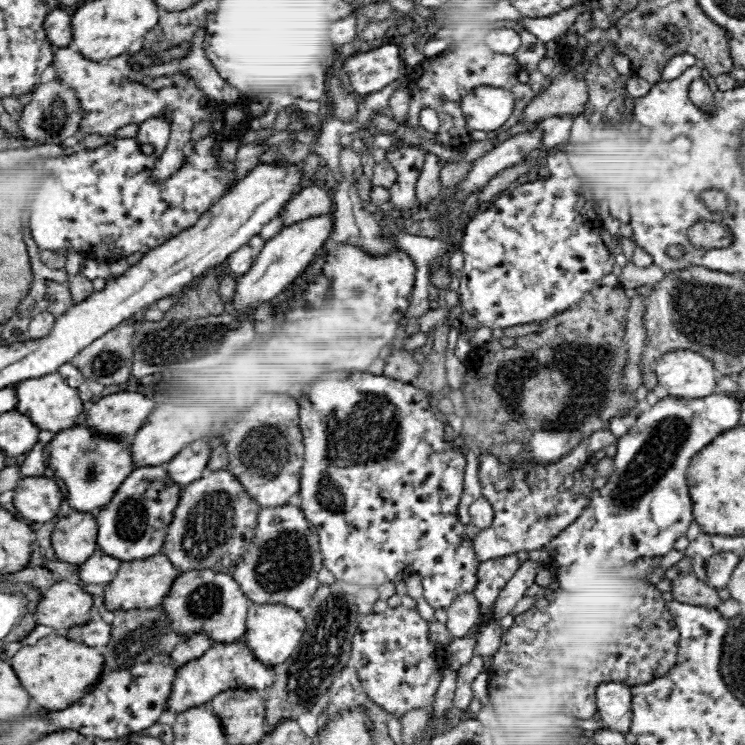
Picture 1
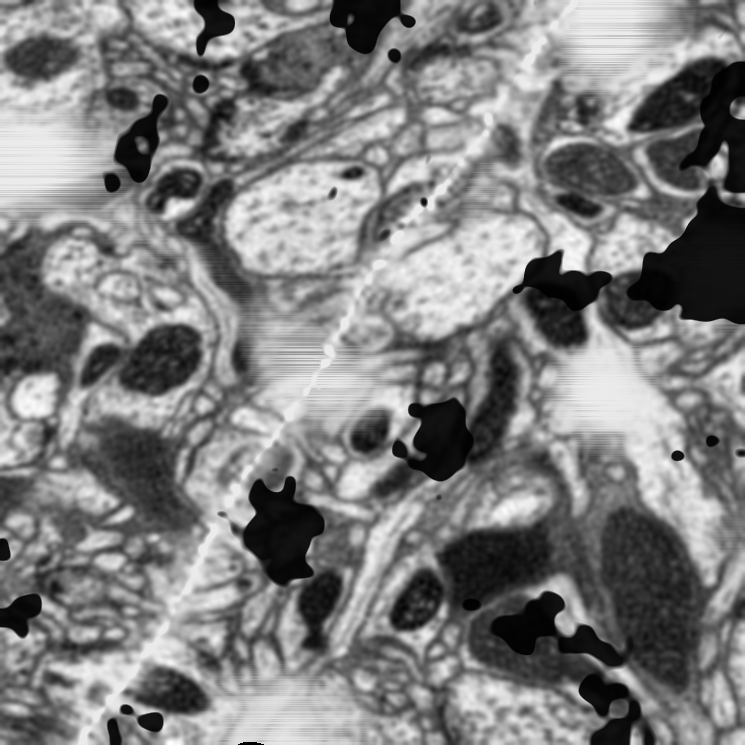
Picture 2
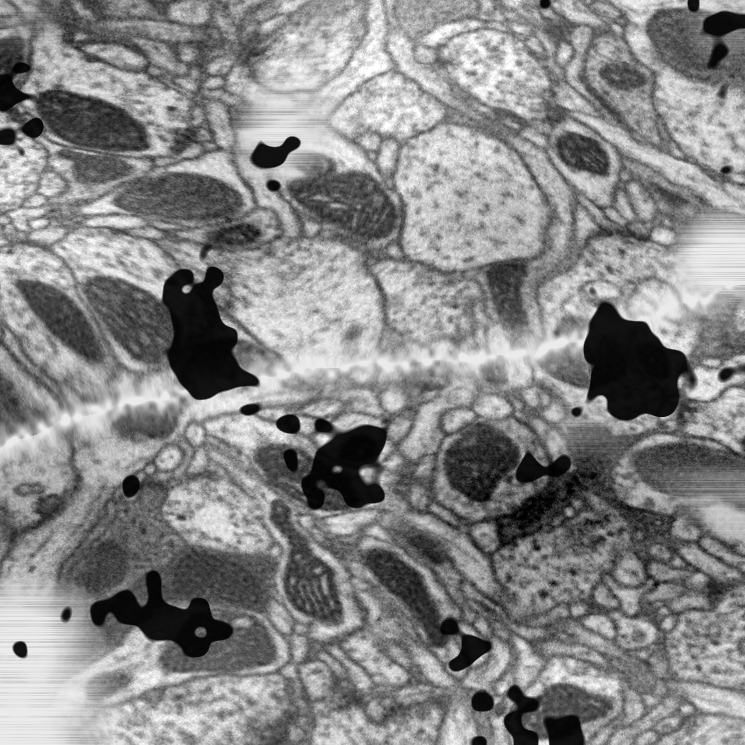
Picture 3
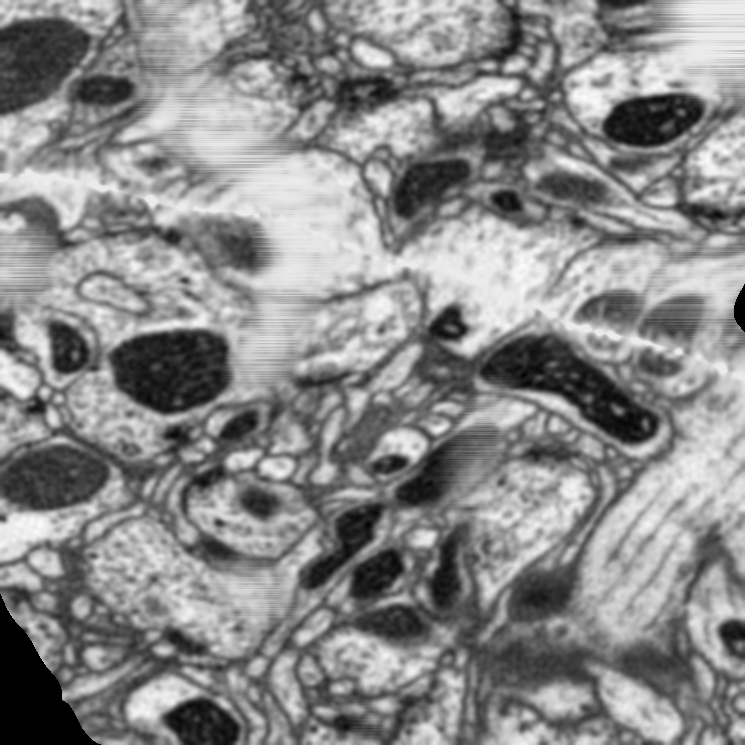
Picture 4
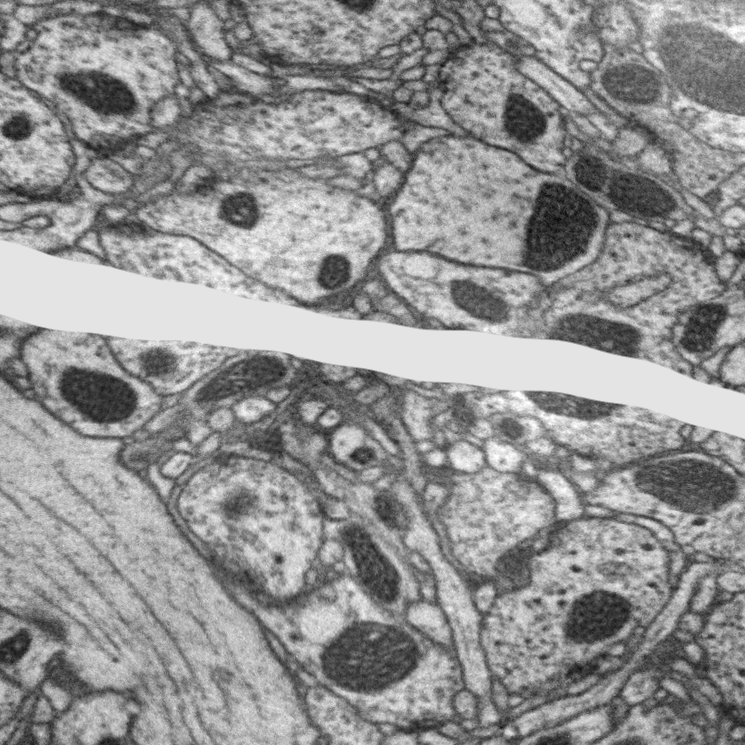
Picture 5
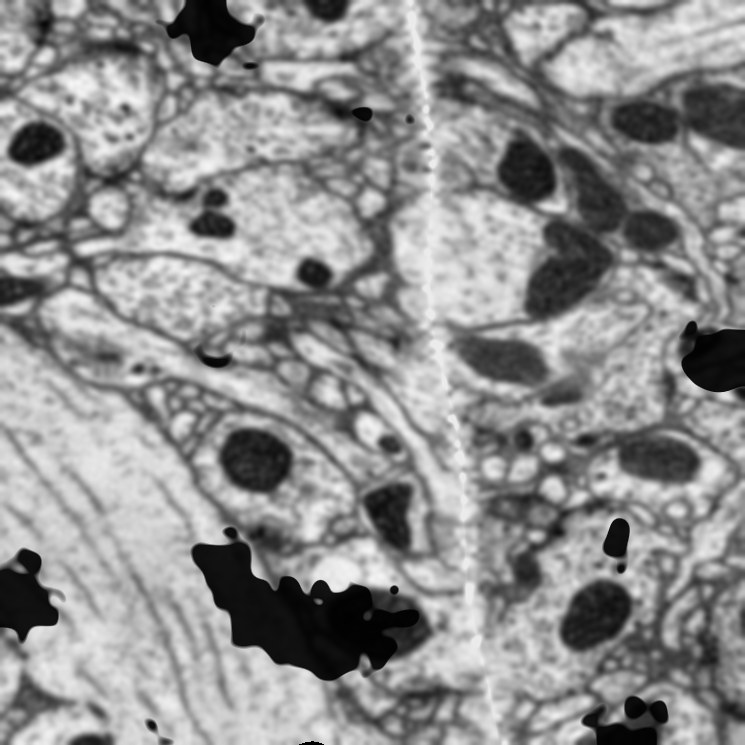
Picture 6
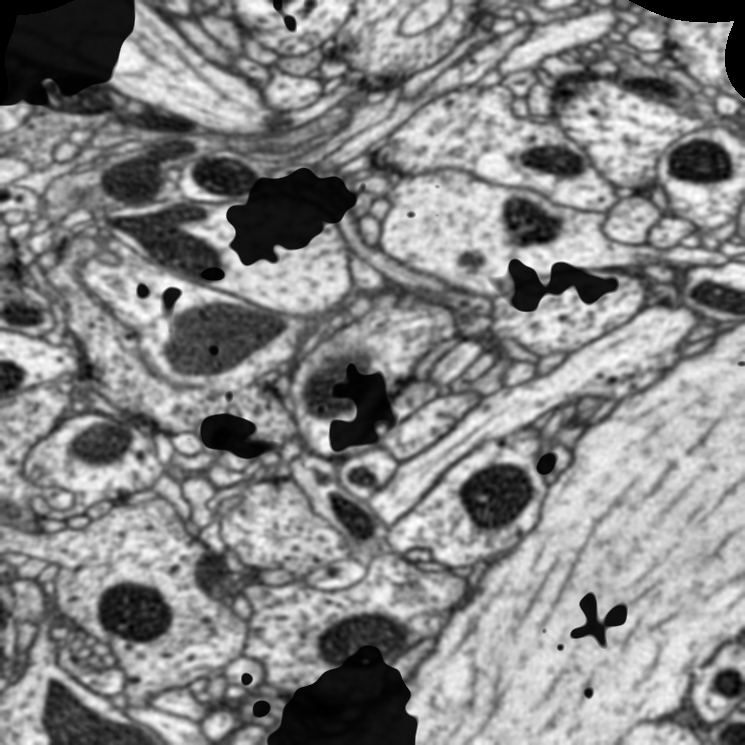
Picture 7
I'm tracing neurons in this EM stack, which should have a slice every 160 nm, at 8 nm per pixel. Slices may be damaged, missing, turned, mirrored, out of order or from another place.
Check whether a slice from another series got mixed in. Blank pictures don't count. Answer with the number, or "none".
1

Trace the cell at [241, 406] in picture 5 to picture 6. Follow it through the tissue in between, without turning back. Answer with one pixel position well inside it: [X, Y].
[252, 354]

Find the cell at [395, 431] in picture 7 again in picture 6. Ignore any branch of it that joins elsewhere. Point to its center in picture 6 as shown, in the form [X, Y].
[327, 391]

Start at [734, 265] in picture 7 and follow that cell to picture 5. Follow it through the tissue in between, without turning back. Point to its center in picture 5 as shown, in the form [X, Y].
[1, 329]

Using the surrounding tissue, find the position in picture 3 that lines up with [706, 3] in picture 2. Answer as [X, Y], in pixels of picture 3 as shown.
[59, 39]

